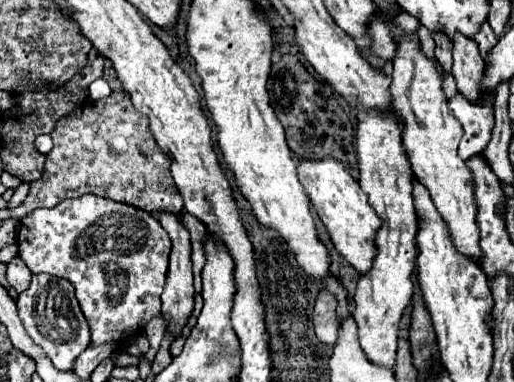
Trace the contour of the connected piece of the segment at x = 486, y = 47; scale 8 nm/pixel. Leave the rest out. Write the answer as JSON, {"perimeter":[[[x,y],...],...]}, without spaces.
{"perimeter":[[[488,23],[482,25],[482,31],[476,35],[476,43],[478,43],[480,55],[482,55],[484,59],[488,59],[488,53],[490,53],[492,47],[498,43],[498,39],[496,39],[496,35],[494,35],[494,31],[492,31],[492,27],[490,27]]]}

